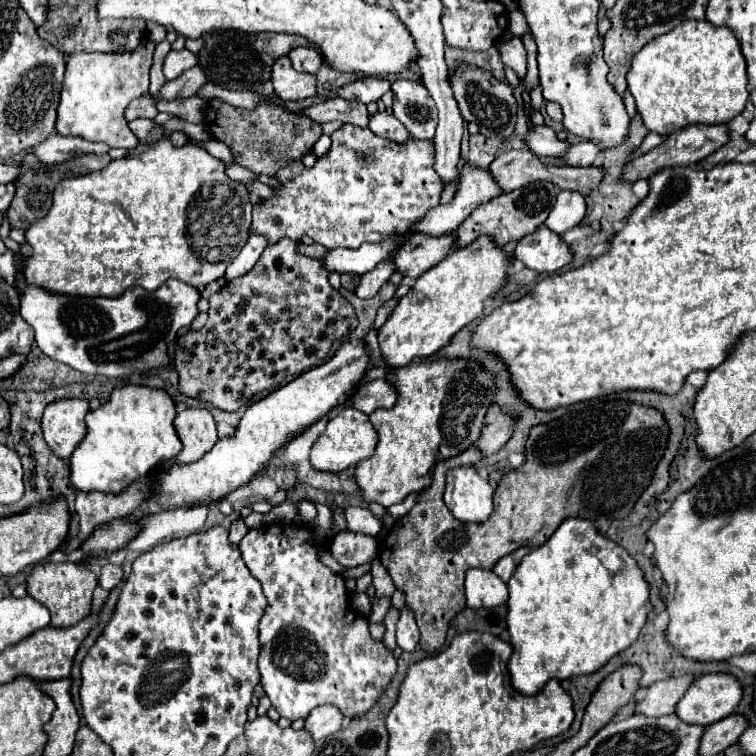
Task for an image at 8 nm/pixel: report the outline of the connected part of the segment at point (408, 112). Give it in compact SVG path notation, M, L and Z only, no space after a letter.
M399 78L391 84L391 92L395 118L399 118L405 126L415 128L415 132L411 132L413 138L431 140L435 136L437 110L427 88L421 82Z

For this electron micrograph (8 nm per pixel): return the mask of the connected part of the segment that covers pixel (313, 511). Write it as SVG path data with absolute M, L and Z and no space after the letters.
M303 500L303 502L299 504L299 514L301 514L301 518L303 518L307 524L311 524L311 522L315 520L315 516L317 516L317 508L315 508L313 502Z

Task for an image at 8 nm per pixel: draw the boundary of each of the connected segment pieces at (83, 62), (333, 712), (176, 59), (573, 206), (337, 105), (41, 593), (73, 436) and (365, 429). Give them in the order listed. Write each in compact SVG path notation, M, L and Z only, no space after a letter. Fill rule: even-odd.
M143 40L139 50L123 54L71 54L67 58L61 102L57 108L57 132L61 136L81 136L89 142L103 142L111 148L135 148L137 136L129 130L123 118L125 106L149 92L149 68L155 42Z
M317 706L305 720L305 730L313 734L313 740L335 734L341 728L343 714L337 706Z
M171 50L165 58L165 64L163 64L163 74L167 80L173 80L177 76L181 76L185 70L193 68L197 64L197 56L189 50Z
M561 190L549 218L545 220L545 226L555 234L563 234L565 230L575 228L583 220L585 208L585 198L579 192Z
M343 98L325 100L321 104L309 106L301 114L319 124L329 122L329 120L341 120L345 124L355 124L359 128L365 128L369 124L369 112L365 104L355 102L355 100L343 100Z
M41 562L27 578L27 594L41 602L51 614L51 626L75 626L91 614L91 594L97 586L97 576L79 562Z
M57 400L47 406L41 418L41 428L47 446L55 456L67 460L75 446L85 438L87 400Z
M347 406L343 412L333 416L327 422L325 432L317 438L317 442L311 448L311 466L321 472L343 472L349 466L355 466L357 462L369 458L377 444L377 432L369 422L369 416Z

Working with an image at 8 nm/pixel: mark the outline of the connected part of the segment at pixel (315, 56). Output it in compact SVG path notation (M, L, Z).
M295 48L289 52L289 58L297 72L315 74L323 64L323 56L315 48Z

